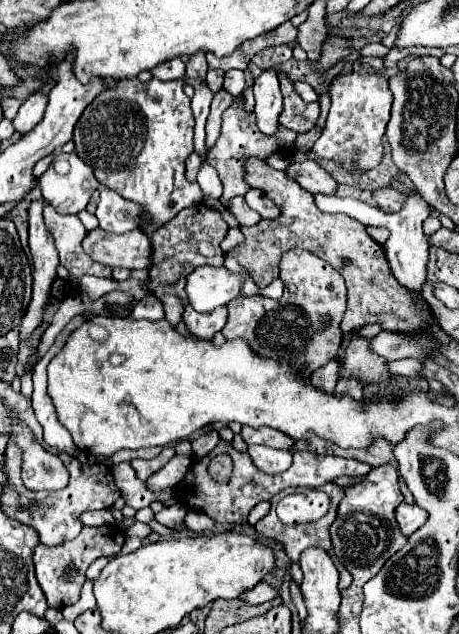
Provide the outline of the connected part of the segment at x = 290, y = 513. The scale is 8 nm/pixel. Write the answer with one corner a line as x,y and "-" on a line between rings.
312,489
282,497
276,505
276,513
284,525
298,525
324,517
328,513
328,505
330,497
324,491

